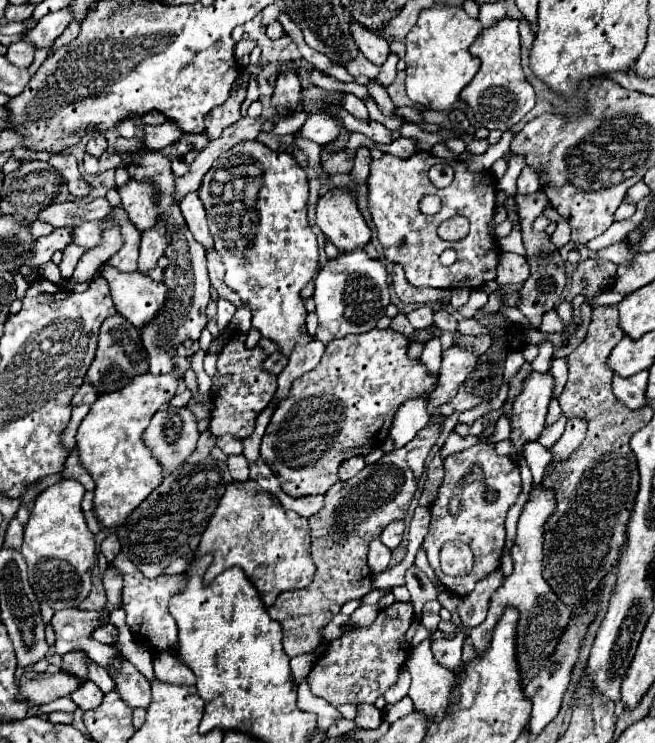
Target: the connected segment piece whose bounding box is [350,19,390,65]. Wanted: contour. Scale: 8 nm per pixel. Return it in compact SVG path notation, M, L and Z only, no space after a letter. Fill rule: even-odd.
M350 21L350 31L352 37L360 49L360 53L370 59L376 65L382 65L390 53L388 41L384 37L380 37L376 31L370 31L368 27L362 27L358 21Z

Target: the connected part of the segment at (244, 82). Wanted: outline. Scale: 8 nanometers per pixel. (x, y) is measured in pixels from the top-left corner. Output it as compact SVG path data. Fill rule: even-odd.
M242 71L242 73L238 75L238 79L234 81L234 87L232 87L230 97L226 99L226 103L214 107L214 109L206 115L204 125L206 125L206 135L208 135L210 139L220 137L222 131L224 131L228 125L236 123L236 121L242 117L240 107L242 107L242 103L244 103L244 99L246 99L248 81L250 81L248 71Z

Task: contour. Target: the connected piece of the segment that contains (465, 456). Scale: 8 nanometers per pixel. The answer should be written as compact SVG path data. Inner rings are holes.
M488 425L480 435L478 443L470 449L452 453L444 459L444 481L438 489L436 501L430 507L432 521L428 535L422 543L430 567L436 571L438 579L446 585L448 591L454 595L464 597L474 589L474 585L480 581L480 577L486 577L490 569L496 569L500 565L500 551L506 539L504 531L504 519L508 509L516 503L516 499L522 493L522 481L520 481L520 469L510 457L500 457L494 449L496 445L490 441L494 433L494 425ZM446 541L462 541L466 543L474 553L474 569L466 577L450 577L444 575L440 569L440 549Z

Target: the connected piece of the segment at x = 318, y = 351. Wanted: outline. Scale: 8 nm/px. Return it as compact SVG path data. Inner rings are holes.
M310 341L306 347L296 347L292 355L288 357L288 365L278 375L278 391L274 395L274 405L278 405L286 393L290 393L292 381L302 377L302 373L310 371L324 355L324 343L322 341Z

